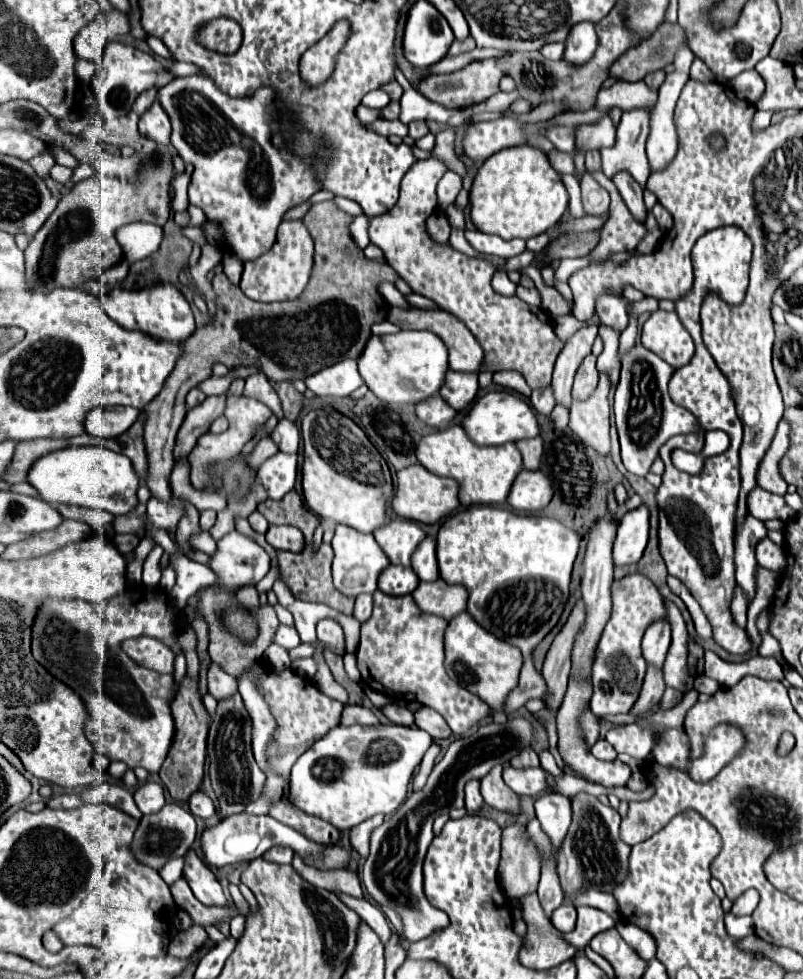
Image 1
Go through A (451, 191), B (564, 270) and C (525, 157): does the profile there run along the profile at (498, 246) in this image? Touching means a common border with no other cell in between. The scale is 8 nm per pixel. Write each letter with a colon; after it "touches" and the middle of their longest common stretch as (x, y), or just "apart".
A: apart
B: apart
C: touches (499, 236)

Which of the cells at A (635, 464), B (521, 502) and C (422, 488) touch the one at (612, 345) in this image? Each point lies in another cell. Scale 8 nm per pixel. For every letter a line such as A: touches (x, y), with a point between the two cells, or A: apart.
A: touches (619, 370)
B: apart
C: apart

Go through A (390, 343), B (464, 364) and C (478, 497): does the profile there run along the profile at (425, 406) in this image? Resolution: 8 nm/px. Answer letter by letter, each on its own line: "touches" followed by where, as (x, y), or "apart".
A: touches (426, 398)
B: apart
C: touches (442, 427)

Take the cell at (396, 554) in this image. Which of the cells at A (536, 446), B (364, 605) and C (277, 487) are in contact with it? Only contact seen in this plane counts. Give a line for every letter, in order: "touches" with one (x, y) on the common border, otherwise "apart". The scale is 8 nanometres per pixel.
A: apart
B: apart
C: apart

